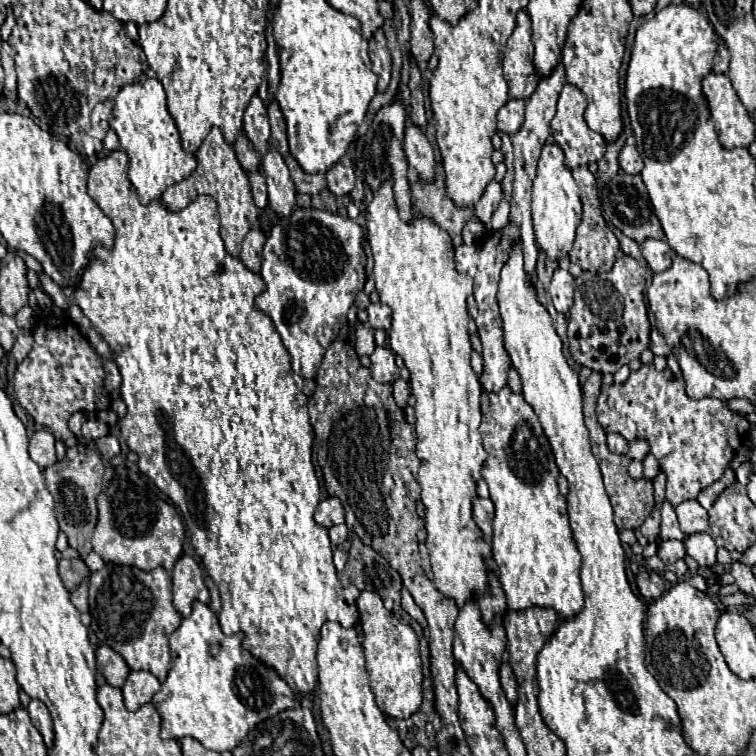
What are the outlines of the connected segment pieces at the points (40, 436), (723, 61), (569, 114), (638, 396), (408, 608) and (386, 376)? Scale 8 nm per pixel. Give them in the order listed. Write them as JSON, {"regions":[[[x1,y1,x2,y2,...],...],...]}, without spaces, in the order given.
{"regions":[[[46,429,34,431,34,435,30,437,30,457,32,461,36,461,42,469,46,469,48,465,56,463,56,451,54,451,54,435]],[[720,43,716,57,714,57,714,71,716,73,728,73,728,63,730,63,730,53,724,43]],[[566,83,562,87,560,99,558,99,558,111,556,111,554,119,550,121,550,129,552,129,554,141,560,145,560,149,566,155,566,167,568,169,574,169,574,167,580,167,580,165,588,165,588,163,600,161,604,157,604,151,606,151,604,137,600,133,594,133,586,125,586,121,584,121,584,109,586,109,586,95,578,87]],[[654,365,632,371,626,383,604,385,596,415,606,433,620,433,626,441,646,439,650,443,652,455,666,473,666,501,672,505,696,499,704,487,718,481,750,429,746,417,730,411,724,401,690,399,680,377,672,377,668,369,656,371]],[[406,587,402,589,402,609,404,609,412,619,416,619,424,629,428,627,424,613,422,613,422,611,420,611,420,607,414,603,414,599,412,599,412,595,408,593,408,589,406,589]],[[376,347,370,355,372,377,378,383,394,383,400,377,400,369,394,363,394,353,388,347]]]}

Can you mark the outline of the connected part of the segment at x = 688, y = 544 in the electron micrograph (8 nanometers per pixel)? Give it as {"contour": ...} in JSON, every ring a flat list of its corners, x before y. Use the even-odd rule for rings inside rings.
{"contour":[[692,533,684,541,686,553,694,557,702,567,716,563,716,543,708,533]]}

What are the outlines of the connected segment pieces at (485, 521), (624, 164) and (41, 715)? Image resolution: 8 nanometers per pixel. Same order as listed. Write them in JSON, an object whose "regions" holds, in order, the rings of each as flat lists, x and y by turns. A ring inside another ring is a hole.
{"regions":[[[476,497,474,499,474,521,476,525,482,529,482,533,488,537,492,537,492,519,494,519,494,505,490,499,482,499,482,497]],[[626,145,620,153,620,167,624,173,630,173,630,175,638,175,642,169,644,169,644,163,642,163,642,157,638,153,638,149,634,145]],[[32,699,30,705,26,707,26,711,28,711,34,727,42,733,46,747,50,749,52,741,54,741,54,729,52,729,52,719,50,719,50,713,48,713,46,705,42,701,38,701,38,699]]]}

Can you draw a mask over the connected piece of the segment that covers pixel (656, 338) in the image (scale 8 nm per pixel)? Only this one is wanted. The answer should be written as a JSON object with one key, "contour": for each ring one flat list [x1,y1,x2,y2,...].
{"contour":[[652,331,652,335,650,335,650,351,654,355,662,355,662,357,668,357,672,353,672,349,666,345,664,337,658,331]]}

